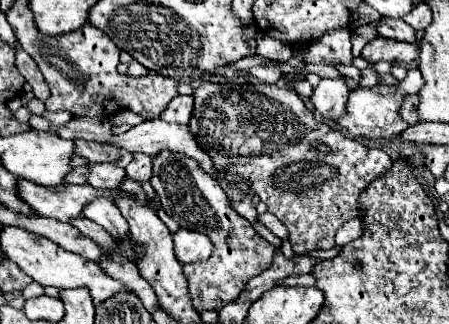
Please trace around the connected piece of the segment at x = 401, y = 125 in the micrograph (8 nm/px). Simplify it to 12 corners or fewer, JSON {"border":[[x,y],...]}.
{"border":[[418,68],[394,86],[350,92],[334,124],[356,138],[390,138],[406,94],[424,86]]}

